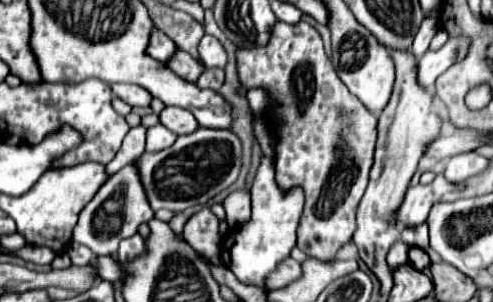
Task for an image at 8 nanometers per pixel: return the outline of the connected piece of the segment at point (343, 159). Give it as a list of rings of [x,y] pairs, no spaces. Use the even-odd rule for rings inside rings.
[[[305,20],[297,24],[277,22],[267,46],[253,50],[237,50],[239,78],[245,88],[263,86],[273,96],[271,116],[273,132],[277,134],[275,170],[277,184],[283,190],[301,186],[305,190],[305,210],[297,228],[297,246],[309,256],[329,260],[337,250],[347,244],[355,232],[357,204],[367,188],[369,172],[373,166],[373,152],[377,142],[377,118],[353,96],[339,80],[331,60],[325,56],[321,34]]]

